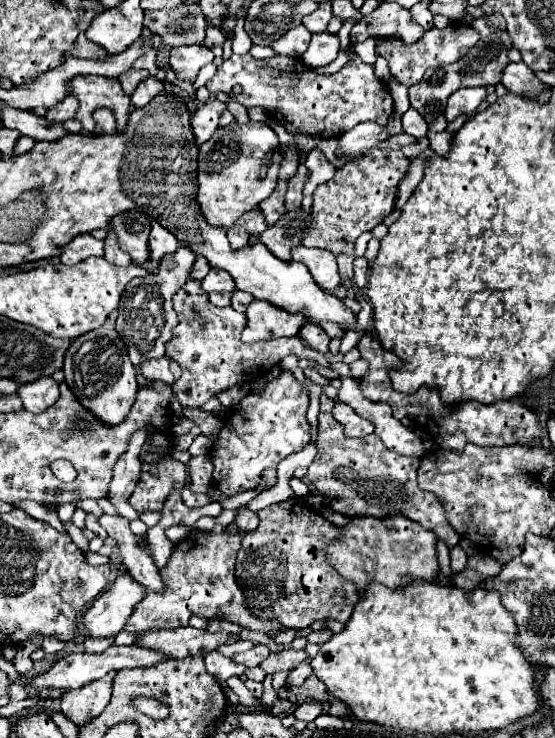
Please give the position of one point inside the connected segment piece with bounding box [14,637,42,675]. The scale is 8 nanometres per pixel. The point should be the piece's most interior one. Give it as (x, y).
(22, 662)

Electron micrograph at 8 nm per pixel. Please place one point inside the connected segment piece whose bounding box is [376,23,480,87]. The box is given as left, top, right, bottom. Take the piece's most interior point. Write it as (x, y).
(408, 63)

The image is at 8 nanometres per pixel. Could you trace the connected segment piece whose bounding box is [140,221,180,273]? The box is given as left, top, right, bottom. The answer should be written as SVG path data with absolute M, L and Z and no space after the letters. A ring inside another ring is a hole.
M154 221L152 223L152 231L150 231L150 239L148 239L150 257L140 267L146 267L148 273L156 273L162 257L168 255L168 253L174 253L178 247L180 247L180 241L168 229L164 229L160 223Z

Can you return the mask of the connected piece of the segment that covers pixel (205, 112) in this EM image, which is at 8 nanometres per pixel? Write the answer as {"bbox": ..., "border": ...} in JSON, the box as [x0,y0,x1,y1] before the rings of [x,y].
{"bbox":[192,99,226,145],"border":[[[214,99],[214,101],[208,101],[206,105],[202,105],[198,111],[194,111],[192,129],[194,129],[194,141],[198,141],[198,145],[202,145],[204,141],[208,141],[212,137],[224,109],[226,109],[226,105],[218,99]]]}

